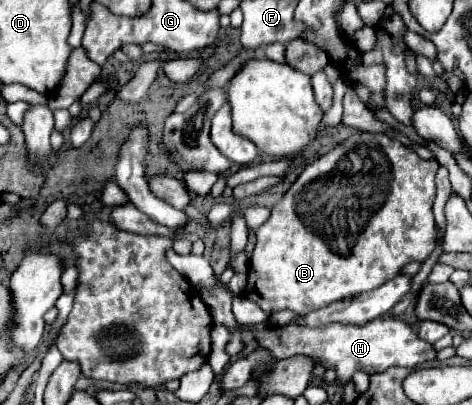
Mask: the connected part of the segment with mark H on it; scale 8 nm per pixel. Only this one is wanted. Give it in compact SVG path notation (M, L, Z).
M377 318L373 322L367 322L363 326L343 326L333 324L325 328L301 328L301 326L269 326L265 332L259 332L255 336L261 346L273 352L277 360L285 360L297 354L311 356L319 360L325 368L337 368L337 380L349 382L355 370L363 370L367 374L375 374L381 370L387 370L391 366L405 366L413 368L423 362L431 362L437 358L437 350L421 340L417 332L397 318Z

